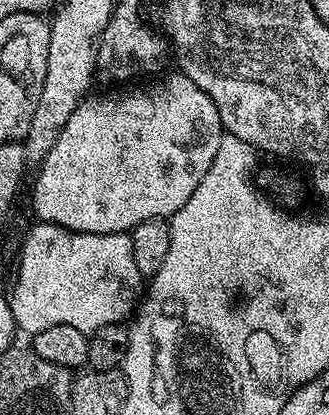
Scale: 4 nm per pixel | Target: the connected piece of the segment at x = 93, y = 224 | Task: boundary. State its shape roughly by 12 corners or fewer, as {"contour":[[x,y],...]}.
{"contour":[[182,72],[84,98],[31,210],[78,234],[170,219],[225,133]]}

